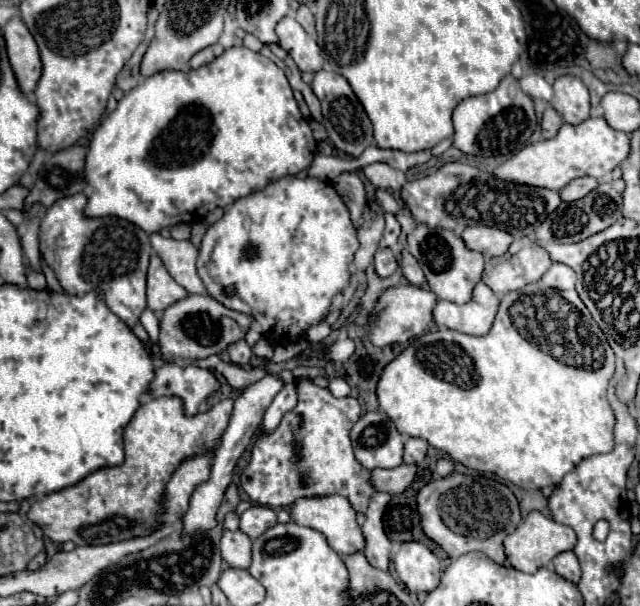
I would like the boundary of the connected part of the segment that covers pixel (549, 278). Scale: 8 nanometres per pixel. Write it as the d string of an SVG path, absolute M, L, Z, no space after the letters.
M553 263L549 267L549 271L543 275L541 279L543 285L557 289L557 291L565 291L565 289L573 289L575 287L575 273L573 269L569 269L567 265L561 263Z

